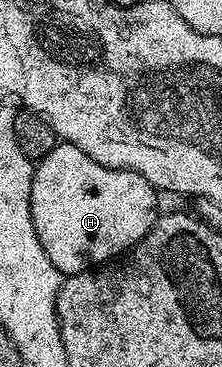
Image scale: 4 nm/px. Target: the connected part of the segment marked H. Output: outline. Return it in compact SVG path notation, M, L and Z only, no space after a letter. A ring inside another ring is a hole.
M58 143L34 165L30 210L40 247L44 247L44 255L52 259L52 263L62 274L73 275L105 266L121 258L142 241L160 216L158 197L159 194L150 186L148 179L144 179L139 173L127 169L109 169L80 151L80 147Z

